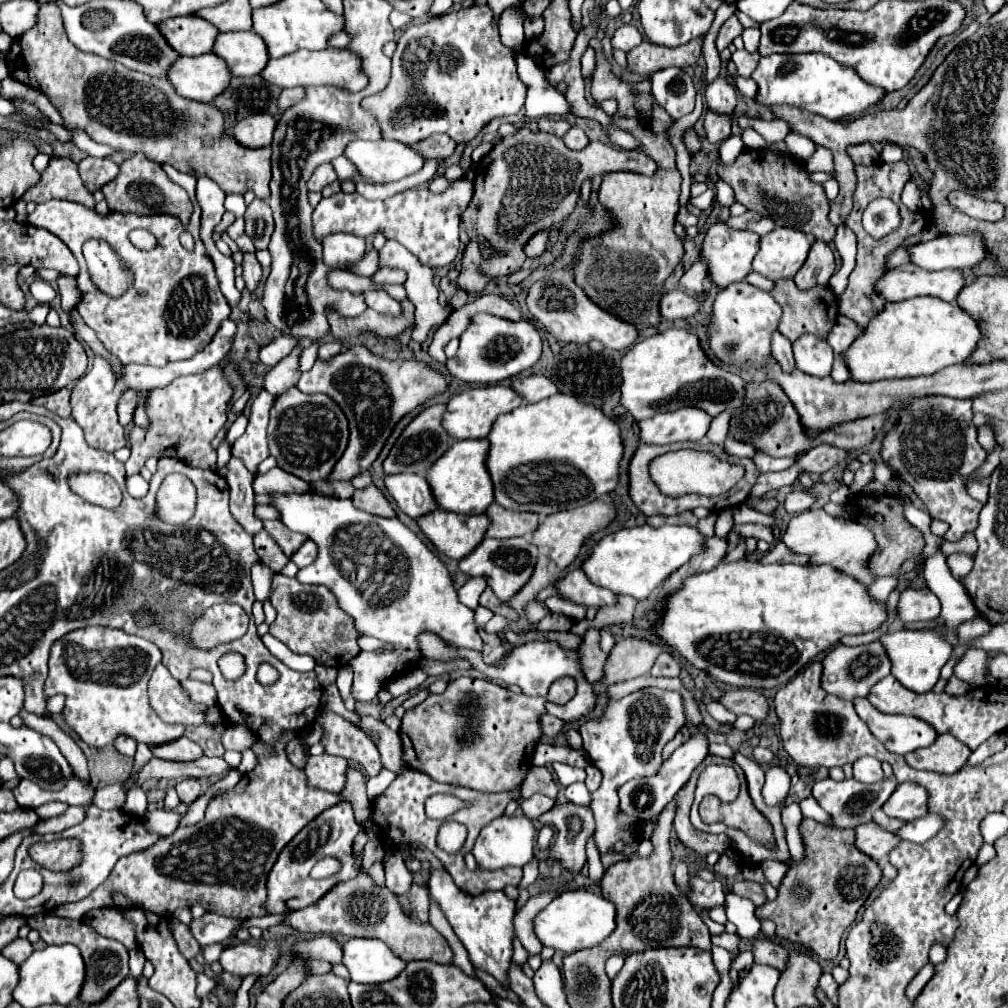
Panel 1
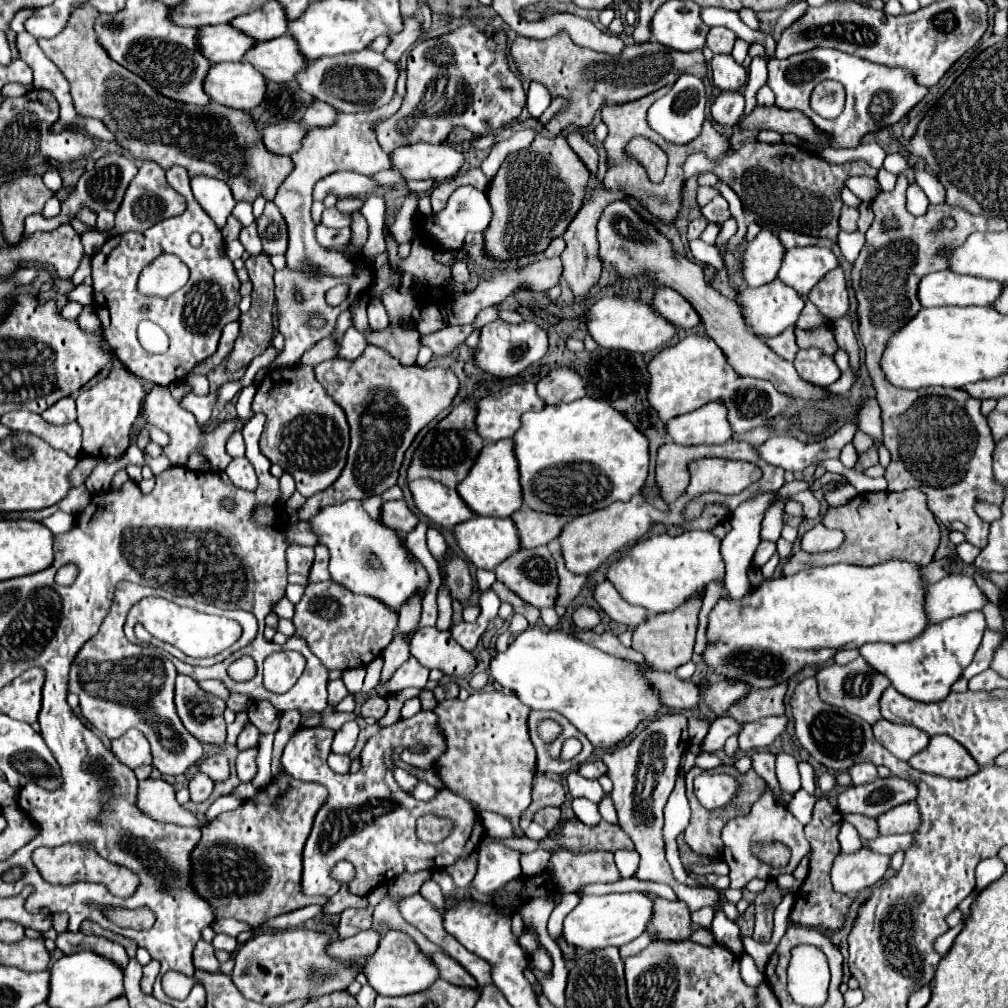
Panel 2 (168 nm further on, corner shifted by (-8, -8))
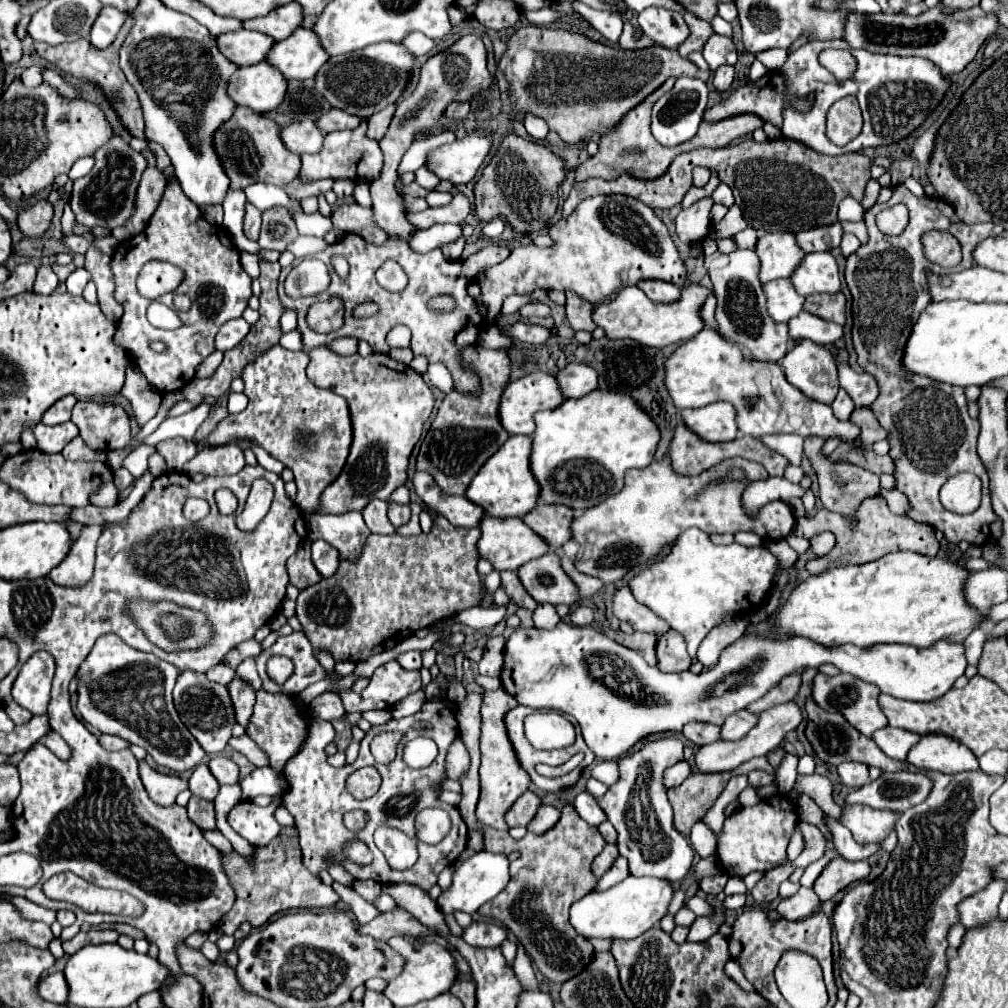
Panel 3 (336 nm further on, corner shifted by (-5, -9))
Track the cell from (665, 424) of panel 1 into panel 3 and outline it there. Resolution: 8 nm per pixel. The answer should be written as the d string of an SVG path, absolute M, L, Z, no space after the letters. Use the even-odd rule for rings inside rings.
M717 402L703 408L681 410L683 422L707 442L735 440L737 438L735 416L737 410L733 410L733 404L729 402Z

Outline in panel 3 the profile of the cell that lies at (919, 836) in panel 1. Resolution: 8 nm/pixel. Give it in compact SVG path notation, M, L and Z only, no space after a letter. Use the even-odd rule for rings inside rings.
M823 814L823 824L827 826L829 834L831 834L831 848L845 860L849 862L857 862L857 860L867 860L871 854L877 852L877 844L857 844L851 836L851 832L839 824L835 818Z

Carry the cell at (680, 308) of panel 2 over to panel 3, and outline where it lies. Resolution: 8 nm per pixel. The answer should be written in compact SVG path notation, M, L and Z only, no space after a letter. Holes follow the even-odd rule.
M643 280L637 286L653 300L653 302L675 302L681 296L681 288L669 284L665 280Z

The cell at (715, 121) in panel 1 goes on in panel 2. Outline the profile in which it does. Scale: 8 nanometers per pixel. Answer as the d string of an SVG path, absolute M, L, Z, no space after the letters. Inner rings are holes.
M722 91L712 103L712 119L722 127L734 127L744 115L744 95Z

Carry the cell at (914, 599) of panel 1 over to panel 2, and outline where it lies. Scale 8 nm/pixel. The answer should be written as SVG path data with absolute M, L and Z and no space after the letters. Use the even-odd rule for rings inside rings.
M950 575L926 589L926 617L928 623L940 623L974 609L982 609L986 597L972 577Z

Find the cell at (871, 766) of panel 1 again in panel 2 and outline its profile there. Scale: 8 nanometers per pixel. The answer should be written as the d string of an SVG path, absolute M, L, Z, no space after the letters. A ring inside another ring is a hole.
M860 763L856 767L850 769L852 775L852 783L854 785L864 785L864 783L872 783L878 779L878 771L874 763Z

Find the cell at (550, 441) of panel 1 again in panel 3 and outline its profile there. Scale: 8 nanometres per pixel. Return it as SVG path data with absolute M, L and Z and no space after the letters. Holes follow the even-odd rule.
M593 390L583 398L567 398L555 410L535 414L537 430L533 434L531 468L541 486L541 500L547 504L565 504L575 510L587 510L601 504L623 488L623 478L629 468L645 468L653 462L661 432L653 418L633 400L621 392Z

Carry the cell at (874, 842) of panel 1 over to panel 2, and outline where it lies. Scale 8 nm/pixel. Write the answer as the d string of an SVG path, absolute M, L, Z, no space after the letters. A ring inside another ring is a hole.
M862 847L858 849L856 853L850 853L850 855L838 855L834 859L834 865L832 865L832 885L838 893L858 893L862 889L868 889L872 887L874 883L878 883L884 873L888 871L890 867L890 857L888 855L880 855L876 851L868 851L868 847Z

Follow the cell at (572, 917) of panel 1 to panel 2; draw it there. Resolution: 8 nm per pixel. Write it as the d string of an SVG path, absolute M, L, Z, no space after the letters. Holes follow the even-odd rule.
M608 893L608 895L588 895L566 915L562 937L566 943L596 951L604 947L622 947L644 933L652 915L652 899L644 893Z

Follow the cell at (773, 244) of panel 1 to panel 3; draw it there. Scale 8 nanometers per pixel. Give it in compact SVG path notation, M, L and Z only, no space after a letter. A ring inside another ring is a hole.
M815 252L805 254L801 266L791 276L795 290L801 296L811 294L837 294L841 292L839 264L831 256L831 252Z

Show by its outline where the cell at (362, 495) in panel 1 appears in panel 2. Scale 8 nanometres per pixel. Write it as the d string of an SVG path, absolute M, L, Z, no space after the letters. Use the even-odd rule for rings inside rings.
M400 499L400 501L386 501L382 505L382 511L380 511L380 521L392 529L398 529L402 531L404 535L410 533L416 523L418 523L418 517L406 507L406 503Z

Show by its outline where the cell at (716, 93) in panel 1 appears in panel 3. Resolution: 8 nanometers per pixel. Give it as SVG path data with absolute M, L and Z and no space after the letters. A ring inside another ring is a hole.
M713 34L709 36L709 40L705 42L703 48L703 58L707 60L711 70L717 70L723 64L735 64L737 62L737 52L735 52L735 44L729 36L723 34Z

